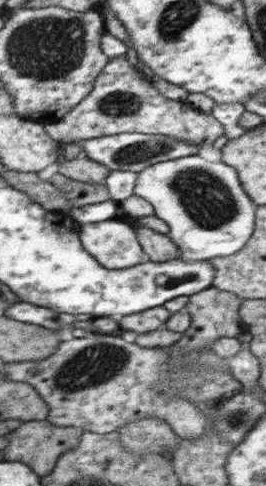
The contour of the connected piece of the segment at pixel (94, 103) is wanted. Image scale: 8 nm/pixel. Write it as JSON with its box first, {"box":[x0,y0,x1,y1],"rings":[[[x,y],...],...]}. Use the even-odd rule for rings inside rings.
{"box":[45,53,224,147],"rings":[[[127,53],[109,60],[109,67],[100,72],[101,75],[97,74],[96,77],[97,83],[93,82],[93,91],[89,91],[89,97],[85,96],[85,103],[73,106],[65,114],[65,119],[57,119],[45,125],[49,136],[62,145],[105,135],[141,132],[171,137],[191,146],[211,147],[215,139],[224,135],[224,128],[211,114],[199,113],[187,102],[169,101],[167,97],[159,95],[149,79],[129,63]]]}

